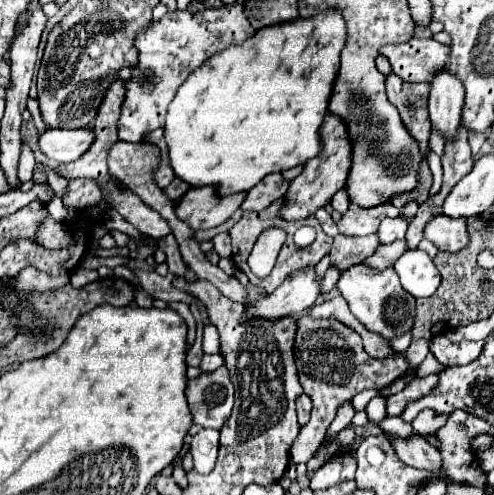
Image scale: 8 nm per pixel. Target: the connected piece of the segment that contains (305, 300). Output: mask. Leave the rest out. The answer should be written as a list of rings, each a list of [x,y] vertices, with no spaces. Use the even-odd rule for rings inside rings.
[[[306,266],[290,274],[278,290],[262,296],[258,302],[246,306],[246,318],[262,316],[262,318],[282,318],[282,316],[298,316],[306,312],[316,298],[320,296],[322,280],[316,276],[314,266]]]

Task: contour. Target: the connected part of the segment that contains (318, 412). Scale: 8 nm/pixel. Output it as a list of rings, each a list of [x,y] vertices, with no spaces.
[[[300,316],[298,318],[298,334],[296,334],[296,342],[294,342],[294,358],[296,358],[296,366],[298,366],[300,384],[304,388],[304,392],[312,398],[314,408],[312,408],[310,422],[300,430],[300,436],[296,438],[296,442],[292,446],[292,452],[290,452],[292,464],[310,460],[310,456],[314,454],[314,450],[320,446],[322,438],[325,437],[326,430],[328,430],[330,422],[334,420],[336,408],[340,404],[344,404],[346,400],[352,400],[362,390],[368,390],[368,388],[378,388],[380,390],[380,388],[392,384],[408,368],[406,356],[402,352],[394,352],[394,354],[390,354],[390,356],[386,356],[382,360],[372,358],[372,356],[368,356],[364,352],[360,334],[356,334],[350,326],[346,326],[346,324],[338,322],[338,320],[310,320],[310,316]]]

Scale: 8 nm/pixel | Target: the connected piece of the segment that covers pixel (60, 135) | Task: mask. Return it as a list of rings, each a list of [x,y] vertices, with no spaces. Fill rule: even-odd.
[[[80,128],[80,130],[46,130],[40,136],[40,150],[50,158],[58,162],[76,162],[90,144],[94,144],[94,130]]]

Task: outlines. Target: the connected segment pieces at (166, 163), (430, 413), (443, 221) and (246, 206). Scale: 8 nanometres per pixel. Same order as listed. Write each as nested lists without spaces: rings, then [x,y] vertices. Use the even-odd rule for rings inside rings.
[[[150,132],[148,136],[150,136],[150,140],[148,140],[148,142],[158,144],[158,146],[160,146],[160,150],[162,150],[162,164],[160,164],[160,168],[158,168],[156,180],[158,180],[158,186],[160,186],[160,188],[166,188],[166,186],[174,180],[174,170],[172,170],[172,166],[170,166],[168,146],[166,146],[166,142],[164,142],[164,134],[152,134],[152,132]],[[158,136],[162,136],[162,140],[156,140]]]
[[[422,410],[422,412],[414,418],[412,428],[414,428],[416,432],[434,432],[434,430],[438,430],[438,426],[440,426],[442,422],[446,422],[446,416],[440,416],[440,414],[436,414],[434,410]]]
[[[438,216],[438,218],[434,218],[434,222],[430,222],[426,226],[424,238],[434,242],[440,250],[460,252],[470,242],[470,236],[468,236],[468,218]]]
[[[270,174],[266,176],[266,180],[258,186],[254,186],[254,190],[248,192],[246,200],[242,202],[240,210],[250,212],[250,210],[264,210],[266,206],[270,206],[270,202],[284,198],[286,190],[288,190],[288,180],[282,178],[282,174]]]

